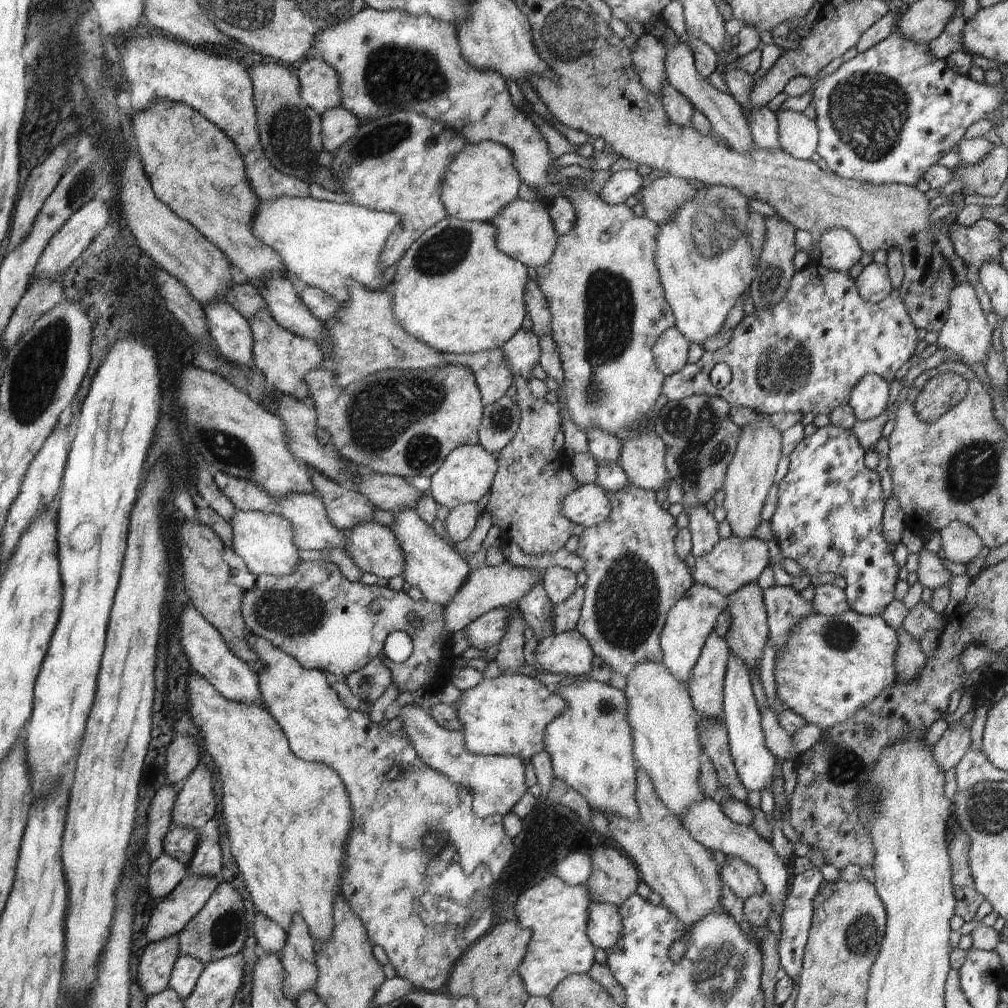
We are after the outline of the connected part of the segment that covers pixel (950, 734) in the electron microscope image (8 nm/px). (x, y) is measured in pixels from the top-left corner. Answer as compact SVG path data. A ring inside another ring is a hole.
M961 721L950 724L934 746L932 756L944 773L956 768L971 746L971 732Z

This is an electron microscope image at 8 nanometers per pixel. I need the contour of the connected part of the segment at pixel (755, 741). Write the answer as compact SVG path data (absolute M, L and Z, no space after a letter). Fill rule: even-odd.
M732 653L728 656L724 676L723 712L730 753L740 783L748 792L755 790L770 792L778 758L766 748L761 713L754 697L751 674L746 670L746 664Z

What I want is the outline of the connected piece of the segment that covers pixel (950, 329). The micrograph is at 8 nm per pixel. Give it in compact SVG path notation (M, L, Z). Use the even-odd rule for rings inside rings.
M958 284L950 294L950 310L948 320L944 328L940 330L937 339L938 348L952 350L960 356L960 362L966 364L969 369L974 363L981 362L986 366L988 354L992 350L993 328L987 320L985 313L981 310L975 288L968 284Z

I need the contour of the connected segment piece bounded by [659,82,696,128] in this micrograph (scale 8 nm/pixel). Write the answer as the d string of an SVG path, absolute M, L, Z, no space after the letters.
M664 82L660 86L660 98L664 111L669 120L674 122L680 128L692 125L692 117L696 108L692 106L692 102L670 86L669 83Z

